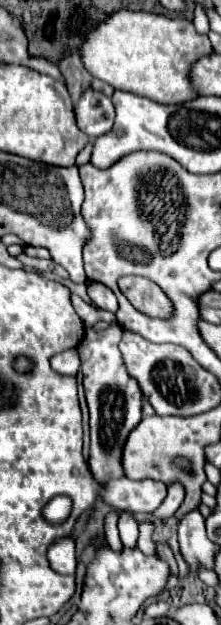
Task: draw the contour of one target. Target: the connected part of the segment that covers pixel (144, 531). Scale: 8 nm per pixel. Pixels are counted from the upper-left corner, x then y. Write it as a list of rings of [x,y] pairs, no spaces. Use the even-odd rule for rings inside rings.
[[[146,520],[139,524],[139,537],[137,540],[137,547],[146,555],[156,553],[156,543],[152,539],[152,531],[155,525],[153,520]]]

